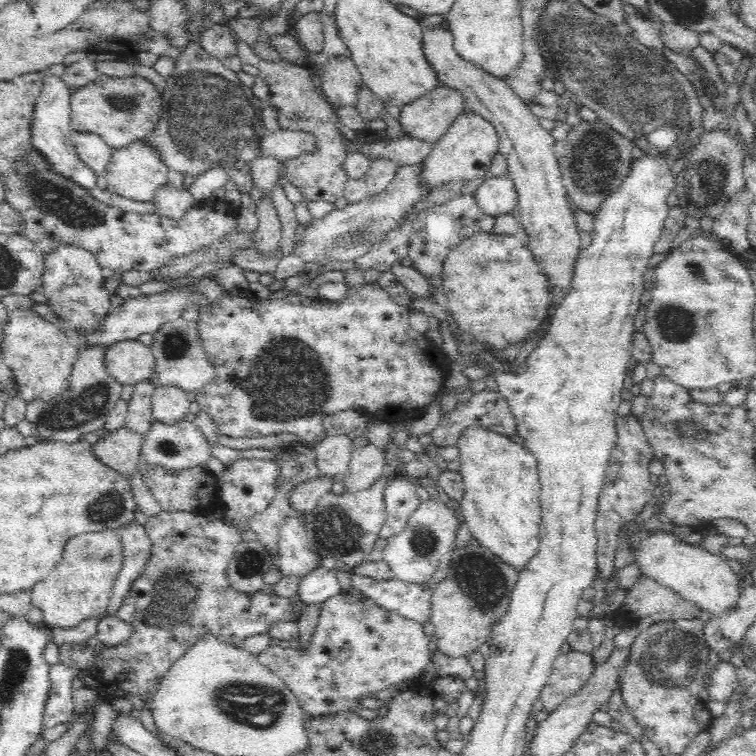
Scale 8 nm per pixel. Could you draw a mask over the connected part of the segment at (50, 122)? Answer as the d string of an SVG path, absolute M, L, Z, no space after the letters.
M45 72L44 84L39 101L34 104L32 118L30 118L30 134L28 138L28 148L26 153L29 156L35 154L41 160L44 160L54 173L72 181L72 183L86 188L94 188L97 186L97 174L85 166L77 156L76 149L71 141L71 110L69 98L71 94L68 92L69 87L64 85L64 81L60 77Z

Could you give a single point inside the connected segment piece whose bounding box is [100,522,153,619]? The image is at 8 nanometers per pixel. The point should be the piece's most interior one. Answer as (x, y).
(137, 545)

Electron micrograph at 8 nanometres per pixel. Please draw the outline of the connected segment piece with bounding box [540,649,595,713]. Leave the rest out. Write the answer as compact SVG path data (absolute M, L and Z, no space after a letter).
M571 649L554 658L551 674L540 694L544 711L552 712L566 697L582 688L595 671L592 657L590 652Z

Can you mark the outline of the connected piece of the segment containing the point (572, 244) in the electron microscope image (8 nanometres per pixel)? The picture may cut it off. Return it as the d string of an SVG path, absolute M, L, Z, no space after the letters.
M442 25L440 26L424 26L424 30L422 30L421 40L420 40L420 48L422 49L422 53L424 53L424 57L426 57L426 61L432 67L434 74L442 83L447 83L448 86L454 86L458 90L463 90L463 94L466 94L467 102L465 108L469 108L470 110L479 111L480 114L485 116L486 118L490 118L494 123L494 126L497 128L497 133L499 134L499 152L504 155L504 157L508 160L509 165L509 176L514 179L516 188L517 188L517 201L518 206L516 207L518 212L519 221L521 224L521 235L527 245L527 247L532 251L532 254L535 256L538 268L540 269L540 273L544 275L544 281L546 281L546 285L548 285L548 298L549 298L549 308L550 313L561 305L561 302L571 293L573 282L576 276L576 263L578 262L580 253L582 248L580 248L580 229L576 226L576 221L574 220L573 207L571 207L570 199L567 196L567 190L562 182L560 166L557 162L556 151L555 151L555 140L550 135L550 131L544 129L540 123L538 123L538 118L535 116L522 100L514 94L514 91L508 86L508 83L503 78L496 76L491 73L490 70L486 70L479 62L472 62L470 58L464 58L462 54L459 53L458 50L455 49L454 37L453 33Z

